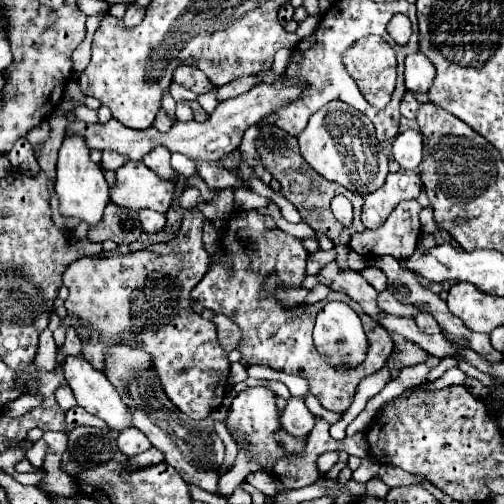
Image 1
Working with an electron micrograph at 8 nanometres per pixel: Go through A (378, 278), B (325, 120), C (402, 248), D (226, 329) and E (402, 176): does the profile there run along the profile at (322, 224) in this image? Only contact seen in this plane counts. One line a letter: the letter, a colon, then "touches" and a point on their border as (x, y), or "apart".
A: apart
B: touches (321, 175)
C: touches (354, 233)
D: apart
E: touches (361, 213)

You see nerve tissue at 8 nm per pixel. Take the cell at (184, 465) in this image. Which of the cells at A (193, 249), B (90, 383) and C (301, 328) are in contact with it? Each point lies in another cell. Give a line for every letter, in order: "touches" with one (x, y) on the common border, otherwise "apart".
A: touches (164, 390)
B: touches (119, 396)
C: apart

